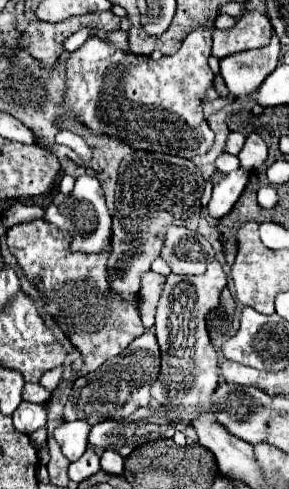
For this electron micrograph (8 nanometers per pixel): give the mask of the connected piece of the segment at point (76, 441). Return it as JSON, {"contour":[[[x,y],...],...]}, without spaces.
{"contour":[[[86,420],[66,422],[54,430],[54,438],[62,448],[62,454],[70,462],[78,460],[84,454],[88,446],[88,434],[90,434],[90,424]]]}

